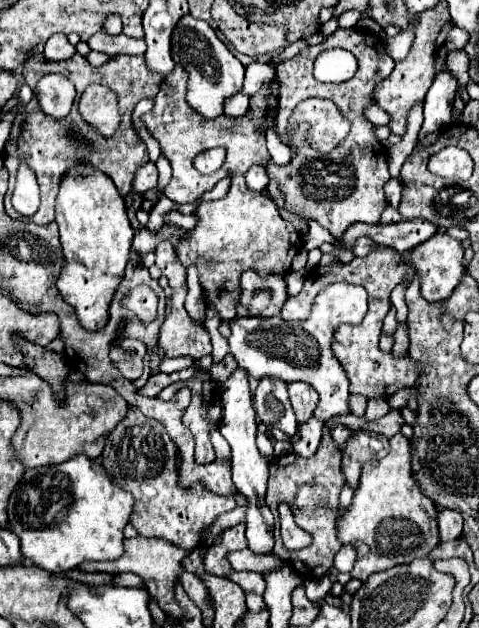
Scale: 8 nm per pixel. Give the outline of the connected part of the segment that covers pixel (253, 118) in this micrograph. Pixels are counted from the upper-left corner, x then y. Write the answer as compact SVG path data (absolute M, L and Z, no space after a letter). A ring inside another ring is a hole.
M176 65L174 71L164 77L160 93L154 97L154 109L146 113L142 119L148 127L148 131L160 141L162 153L172 165L172 181L166 185L164 195L172 199L174 203L192 203L196 201L204 191L210 191L220 179L226 175L246 173L252 165L266 167L270 161L270 153L266 149L266 137L264 131L258 127L260 121L264 121L268 111L268 95L270 95L270 83L264 83L262 89L250 97L250 109L244 117L228 117L218 115L214 119L202 117L198 111L194 111L186 101L186 89L188 89L188 71L182 65ZM212 147L224 147L226 149L226 161L224 165L214 171L212 175L202 175L194 169L192 161L198 153L212 149Z

